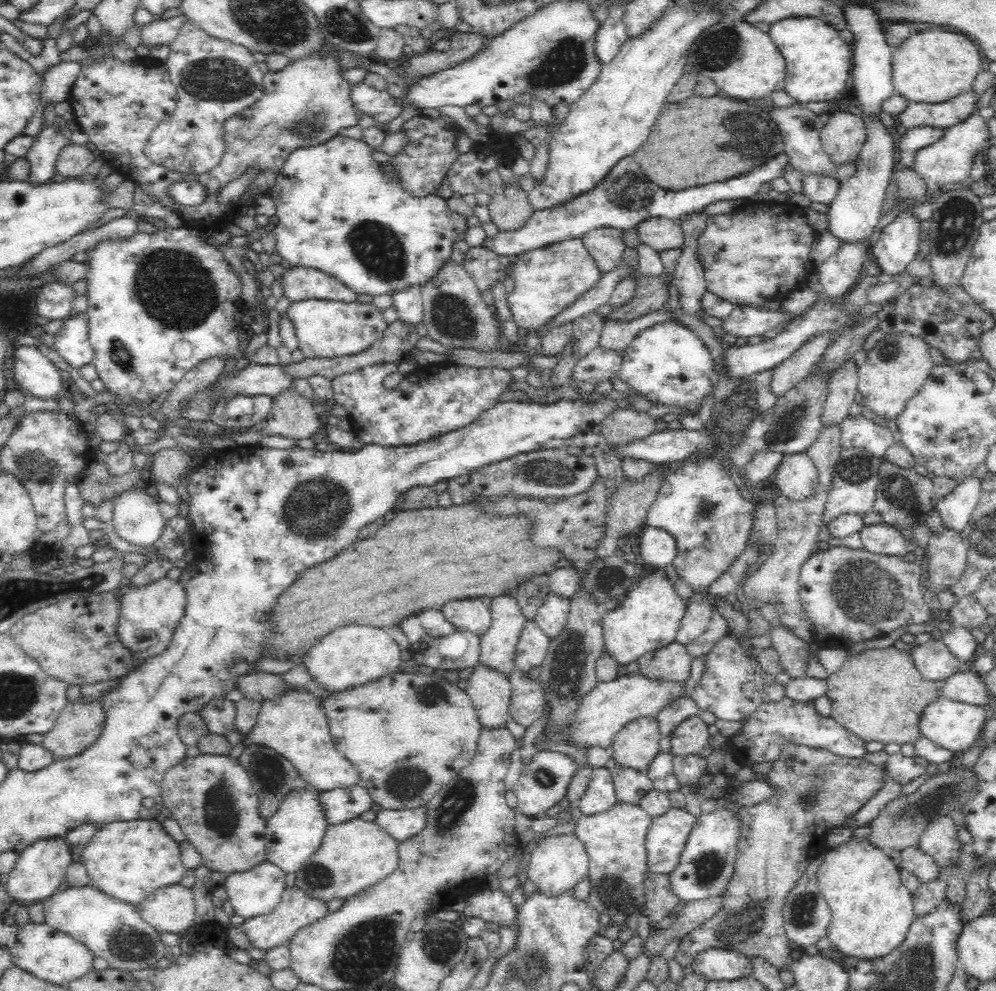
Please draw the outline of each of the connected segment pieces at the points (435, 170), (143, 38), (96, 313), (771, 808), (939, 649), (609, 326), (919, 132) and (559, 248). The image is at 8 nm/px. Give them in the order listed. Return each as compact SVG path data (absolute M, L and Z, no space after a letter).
M412 115L404 124L401 132L405 143L395 152L390 154L386 162L379 164L379 172L390 180L392 184L399 184L401 190L414 198L426 198L436 194L436 190L444 184L448 170L460 158L458 152L459 126L452 120L441 118L428 118L428 116Z
M183 14L170 19L155 18L153 22L142 25L142 28L140 28L139 44L147 46L148 50L158 46L169 47L178 36L179 28L186 21Z
M169 228L166 230L158 229L152 234L148 232L136 231L129 237L104 237L95 243L92 243L86 248L86 272L84 272L84 280L86 280L86 300L88 305L85 310L85 321L87 328L87 335L93 348L93 362L92 364L98 371L99 378L104 382L106 390L113 393L118 398L129 397L130 400L138 402L146 402L150 404L152 400L161 393L170 392L171 388L182 377L196 366L199 362L206 360L208 357L214 355L226 355L230 362L234 358L243 358L245 350L240 349L238 331L236 328L235 312L243 309L243 301L241 300L241 281L230 265L226 261L223 253L216 249L212 244L209 244L205 238L199 235L196 230L190 228Z
M792 741L782 743L771 761L770 770L764 773L763 781L771 788L771 795L754 806L740 808L742 830L738 842L739 856L734 863L733 875L721 895L722 904L718 912L680 940L675 960L682 968L689 968L694 956L702 949L726 948L741 952L748 958L762 956L782 971L790 958L789 940L784 930L785 898L804 876L810 862L827 849L826 834L834 828L846 827L848 816L854 816L862 806L866 806L872 796L884 788L889 776L884 766L872 764L864 757L840 756L825 748L810 747Z
M938 635L926 643L920 644L910 653L916 668L928 682L946 680L968 668L948 650L946 643Z
M666 308L655 310L632 321L609 320L608 318L601 332L599 345L606 349L624 351L642 329L658 324L666 319L675 320L671 316L671 311L666 311Z
M931 126L907 128L906 134L900 138L897 149L900 150L900 160L898 160L900 166L904 170L913 170L916 164L916 152L940 140L942 133L943 129Z
M582 237L530 250L518 255L510 265L515 286L506 295L506 300L516 326L528 332L543 328L560 312L567 310L578 298L592 290L602 276Z

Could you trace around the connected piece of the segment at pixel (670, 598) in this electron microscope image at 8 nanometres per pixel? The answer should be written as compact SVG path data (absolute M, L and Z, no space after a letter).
M660 568L638 578L635 585L626 592L626 600L622 605L602 613L605 650L618 664L627 665L644 653L674 642L690 599L678 595L668 569Z

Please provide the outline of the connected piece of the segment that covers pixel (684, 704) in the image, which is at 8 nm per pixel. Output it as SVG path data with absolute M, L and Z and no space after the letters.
M689 695L670 700L670 704L664 705L655 716L659 722L661 736L668 738L683 720L700 713L698 705Z

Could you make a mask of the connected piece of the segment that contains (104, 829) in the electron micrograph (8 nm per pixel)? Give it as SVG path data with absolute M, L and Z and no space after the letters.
M152 817L99 825L82 849L81 863L93 880L93 886L136 908L154 890L182 880L187 868L180 856L178 842L172 840L160 822Z

